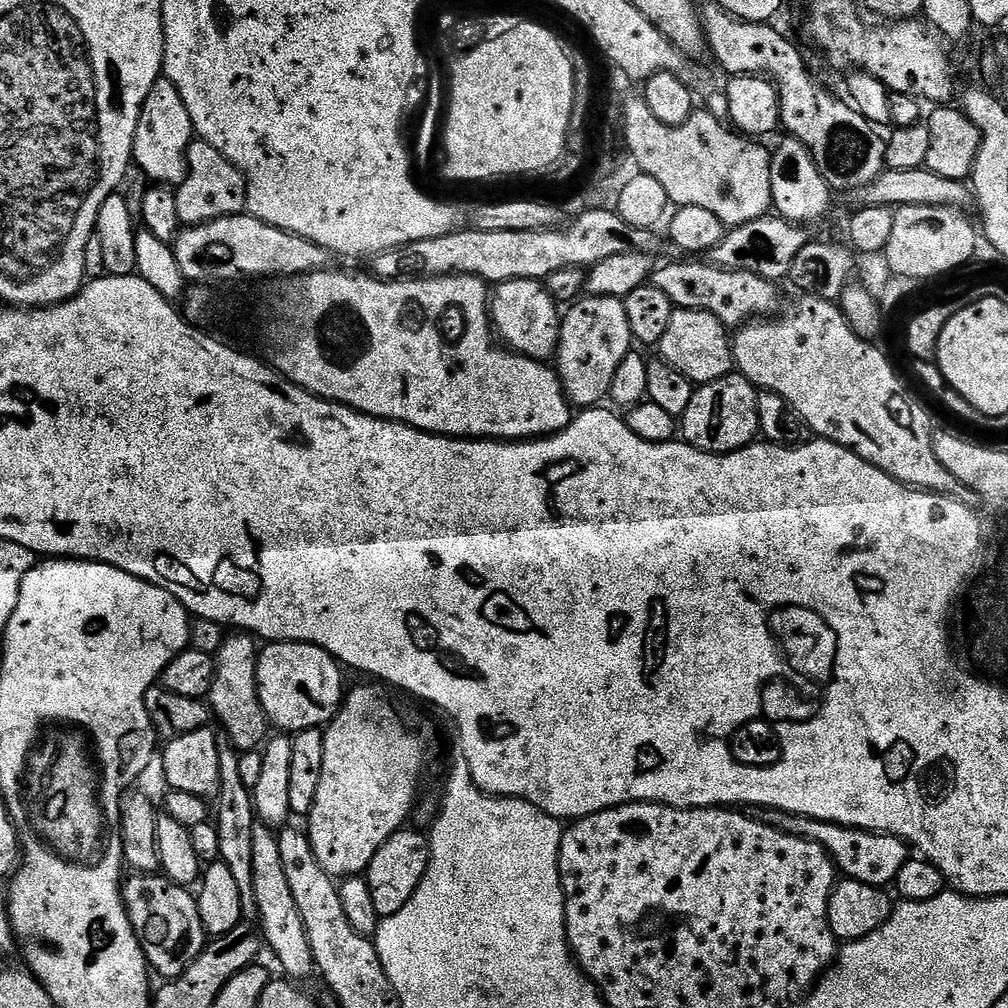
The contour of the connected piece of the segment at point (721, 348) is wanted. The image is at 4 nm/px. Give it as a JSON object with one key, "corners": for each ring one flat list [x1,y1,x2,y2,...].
{"corners":[[676,308,666,334,660,339,659,359,691,380,693,385,709,384,733,371,732,340,728,332,729,329,714,314,693,308]]}

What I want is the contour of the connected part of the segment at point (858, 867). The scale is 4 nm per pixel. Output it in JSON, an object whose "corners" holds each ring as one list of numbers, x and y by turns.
{"corners":[[769,811,767,823,781,832,789,832,792,836,801,836,803,840,811,840,813,844,822,846,837,869,847,879,873,884,875,888,891,885,896,879,898,870,910,858,909,845,896,836,882,832,864,832,860,828,847,828,841,824,831,824,825,820,811,820,805,816,792,816,788,812]]}

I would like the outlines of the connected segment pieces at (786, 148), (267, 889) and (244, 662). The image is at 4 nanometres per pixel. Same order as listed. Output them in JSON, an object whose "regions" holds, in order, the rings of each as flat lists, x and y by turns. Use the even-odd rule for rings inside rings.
{"regions":[[[785,135,784,141,772,152,770,162,770,186,772,187,772,208,775,215,792,224,812,226,828,212,832,204,833,189,829,188,826,178,818,170,810,150,802,146,793,136]],[[257,824,254,828,251,846,252,870,254,874,255,904,259,914,256,917,260,923,260,934,263,943,276,955,280,968,285,977,292,982,301,982,308,975,313,975,316,963,314,954,310,950,310,938,306,938,305,924,298,913,294,894,290,891,290,884,286,879,286,872,282,867,281,851,278,850,278,838,271,827]],[[225,635,223,644,214,655,216,673,206,697,211,715,220,719,220,724,228,735,227,743,241,754,257,751,270,736,268,717,262,710,260,695,256,690,257,655,258,644,251,635]]]}

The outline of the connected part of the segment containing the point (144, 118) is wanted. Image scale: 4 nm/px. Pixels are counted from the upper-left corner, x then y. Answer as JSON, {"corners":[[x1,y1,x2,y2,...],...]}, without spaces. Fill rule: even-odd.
{"corners":[[167,78,156,80,150,94,146,94,146,102,138,118,138,130,134,130,134,163,142,168,149,181,160,186,179,186,186,178,186,154,193,139,194,129,190,110,186,110,186,102,182,102,178,86,174,86,174,82]]}

